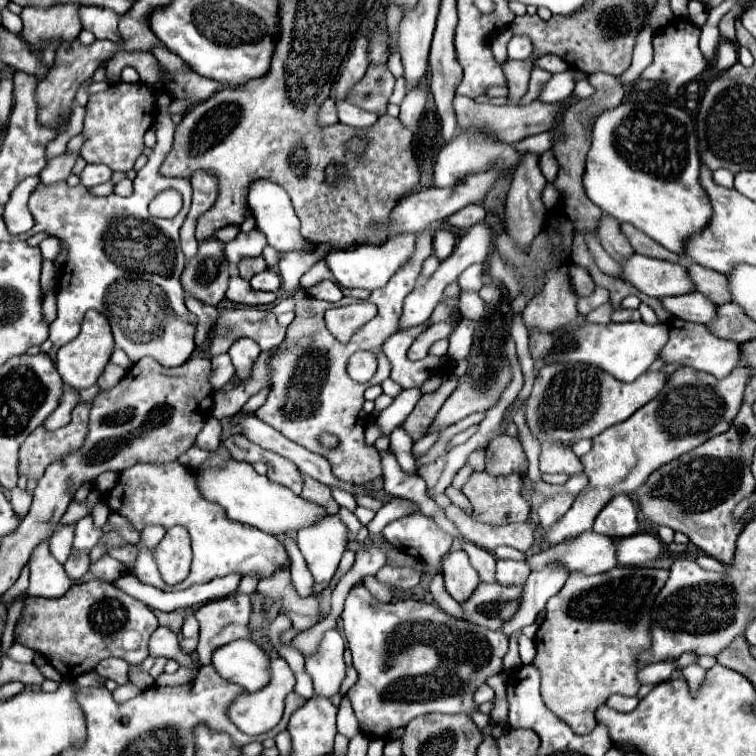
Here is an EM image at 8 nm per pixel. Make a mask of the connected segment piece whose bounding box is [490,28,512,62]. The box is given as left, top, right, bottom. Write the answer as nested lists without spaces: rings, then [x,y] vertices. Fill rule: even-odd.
[[[504,28],[504,30],[500,30],[496,36],[494,36],[494,40],[492,40],[492,52],[494,52],[494,58],[498,60],[498,62],[504,62],[506,60],[506,44],[508,44],[508,40],[512,38],[512,30],[510,28]]]

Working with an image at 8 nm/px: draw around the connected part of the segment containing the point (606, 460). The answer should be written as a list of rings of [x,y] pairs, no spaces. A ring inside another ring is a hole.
[[[736,366],[722,380],[706,372],[694,372],[692,368],[678,368],[674,374],[670,374],[664,388],[646,406],[642,406],[622,424],[608,428],[592,440],[592,450],[582,456],[584,472],[588,474],[590,482],[576,496],[572,508],[562,516],[562,520],[544,530],[544,544],[554,546],[568,536],[592,532],[594,516],[598,516],[602,504],[606,504],[610,496],[632,496],[646,482],[650,472],[682,456],[684,452],[698,448],[710,436],[726,432],[742,406],[748,380],[750,368],[746,366]]]

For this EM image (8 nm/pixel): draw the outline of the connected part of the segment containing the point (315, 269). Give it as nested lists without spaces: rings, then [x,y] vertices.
[[[320,260],[320,262],[316,262],[306,274],[304,274],[304,278],[300,278],[300,286],[314,286],[316,282],[320,282],[320,280],[324,280],[324,278],[334,278],[332,276],[332,272],[330,272],[330,268],[328,268],[328,264],[324,262],[324,260]]]

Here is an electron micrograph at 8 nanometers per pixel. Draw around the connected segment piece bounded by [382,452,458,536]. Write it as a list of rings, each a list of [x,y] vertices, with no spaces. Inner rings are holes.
[[[382,452],[382,460],[384,460],[384,490],[390,496],[398,496],[398,498],[406,498],[418,504],[418,508],[422,508],[422,514],[426,516],[434,516],[434,522],[446,530],[452,536],[458,536],[458,530],[454,528],[454,524],[450,524],[444,516],[440,506],[436,506],[436,502],[428,496],[428,488],[426,482],[416,474],[416,476],[408,476],[400,470],[394,454],[390,452]]]

